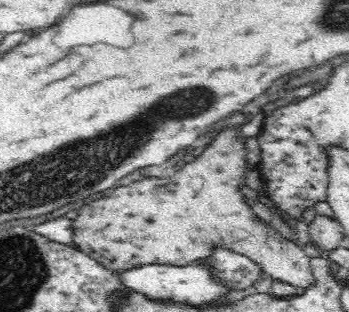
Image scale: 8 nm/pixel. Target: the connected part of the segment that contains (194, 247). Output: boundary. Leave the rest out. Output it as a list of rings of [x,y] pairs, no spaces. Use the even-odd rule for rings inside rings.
[[[227,129],[227,131],[223,131],[223,133],[210,144],[211,147],[208,147],[207,151],[195,161],[195,165],[187,165],[181,173],[177,173],[175,179],[141,181],[141,183],[137,183],[137,185],[131,185],[131,187],[123,187],[123,189],[113,191],[107,199],[99,199],[99,201],[95,201],[93,205],[87,205],[85,209],[79,211],[79,217],[77,217],[76,221],[72,222],[74,247],[101,262],[108,270],[113,270],[116,273],[127,273],[127,271],[131,271],[131,269],[139,269],[139,267],[145,267],[145,265],[174,265],[175,267],[202,265],[203,261],[213,259],[213,251],[215,251],[215,249],[235,250],[235,252],[245,254],[246,257],[249,257],[251,261],[259,266],[262,272],[271,275],[276,281],[307,289],[308,286],[315,283],[314,273],[311,269],[311,258],[303,252],[301,247],[288,241],[283,235],[280,235],[275,228],[271,227],[271,225],[261,219],[258,214],[254,213],[255,209],[253,209],[253,207],[249,205],[249,201],[247,201],[247,195],[245,195],[245,191],[249,189],[249,187],[245,187],[245,185],[249,185],[249,183],[247,183],[247,175],[249,175],[249,159],[247,159],[247,155],[249,155],[249,145],[247,145],[247,143],[249,143],[249,139],[247,139],[239,129]]]

